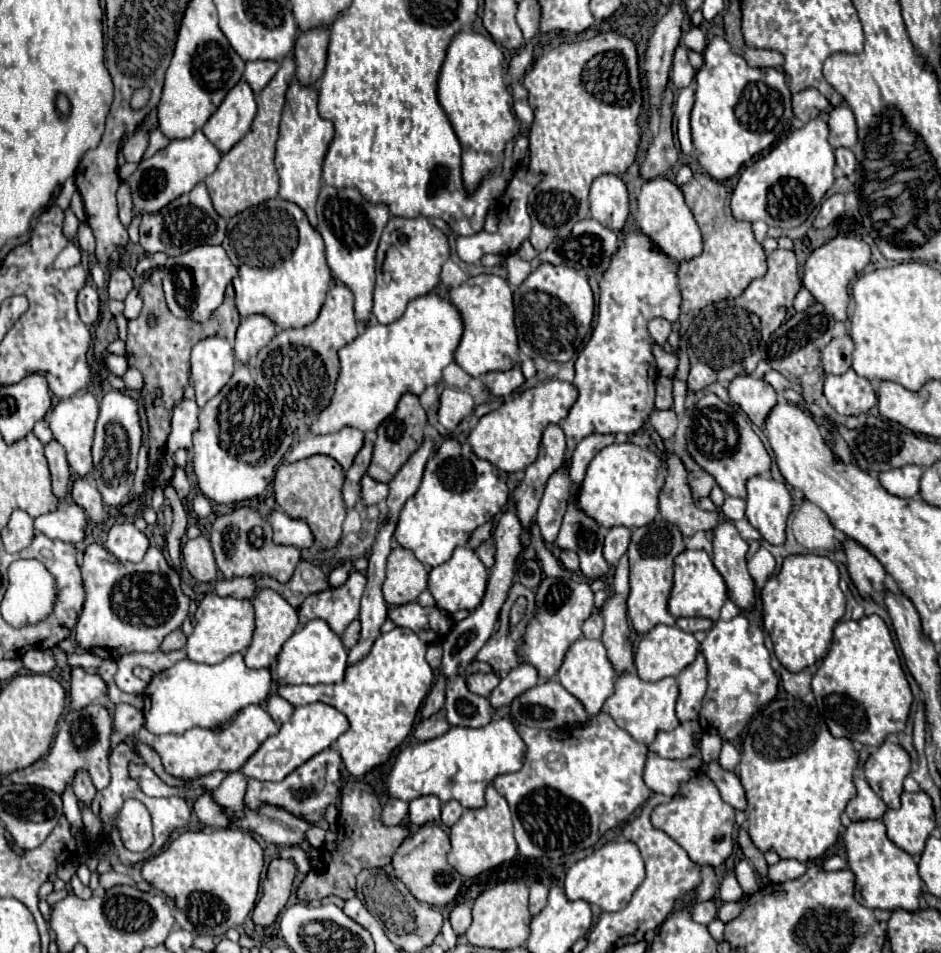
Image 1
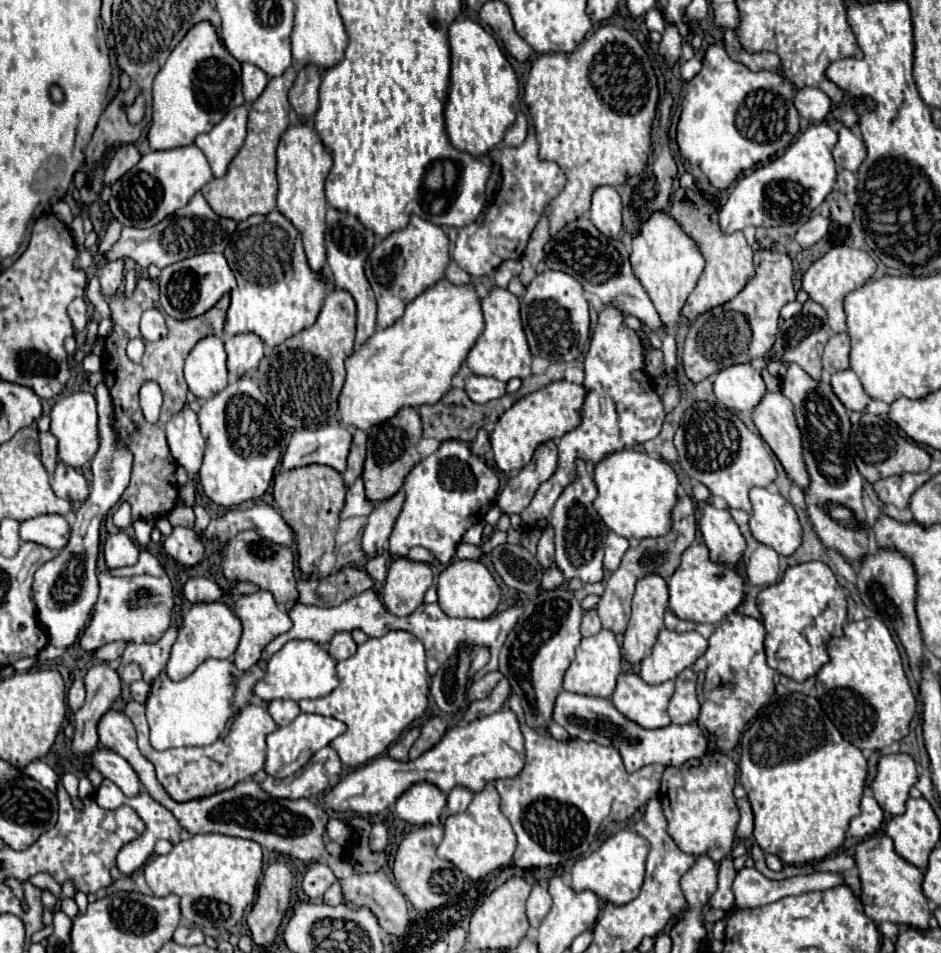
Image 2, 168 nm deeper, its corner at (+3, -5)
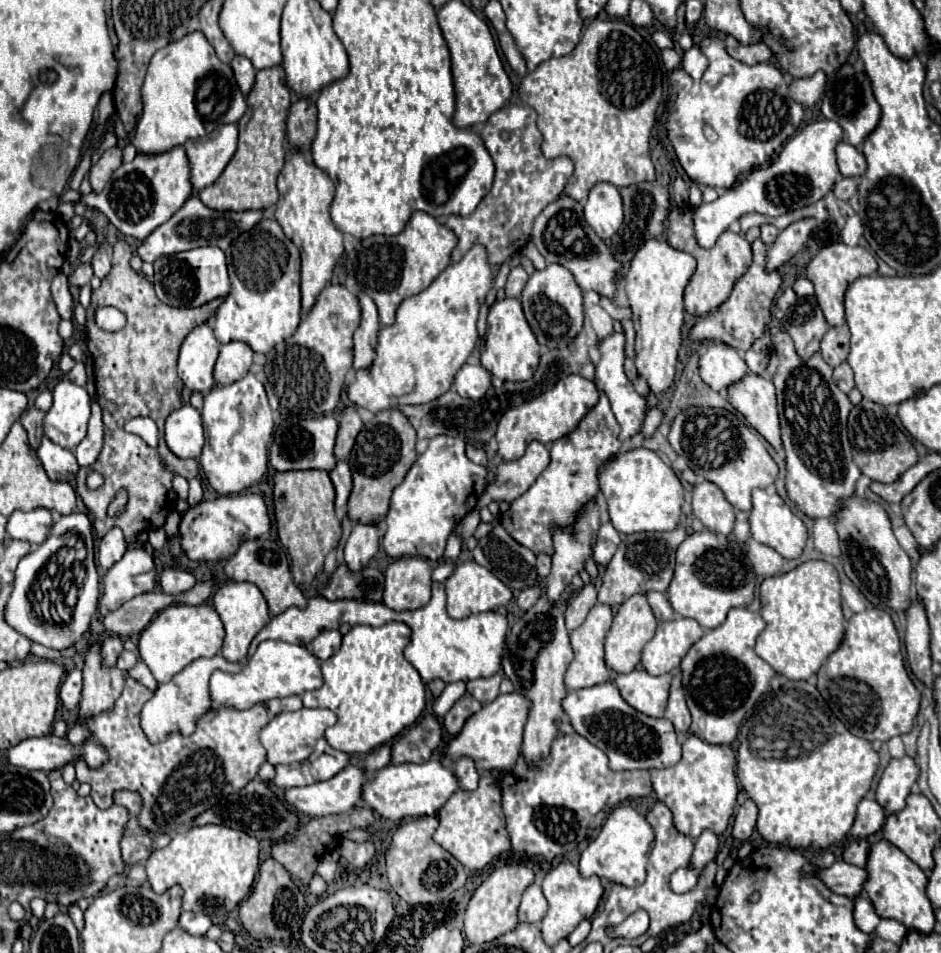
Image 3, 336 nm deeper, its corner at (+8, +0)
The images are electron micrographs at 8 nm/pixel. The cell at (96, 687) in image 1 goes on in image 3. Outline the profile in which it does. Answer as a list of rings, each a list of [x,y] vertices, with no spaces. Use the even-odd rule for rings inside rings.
[[[74,668],[68,672],[66,680],[60,686],[60,700],[66,710],[74,710],[80,704],[82,696],[82,670]]]

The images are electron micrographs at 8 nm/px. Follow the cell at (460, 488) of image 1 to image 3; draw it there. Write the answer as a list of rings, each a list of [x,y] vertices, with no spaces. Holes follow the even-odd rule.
[[[436,436],[430,440],[428,450],[418,456],[410,472],[406,474],[404,482],[392,492],[390,498],[390,510],[386,514],[386,534],[382,538],[382,548],[388,556],[400,558],[400,556],[420,556],[428,560],[440,560],[444,556],[446,540],[452,534],[454,526],[476,506],[478,496],[484,492],[486,484],[486,468],[474,464],[466,456],[466,442],[460,438],[448,438],[448,436]]]

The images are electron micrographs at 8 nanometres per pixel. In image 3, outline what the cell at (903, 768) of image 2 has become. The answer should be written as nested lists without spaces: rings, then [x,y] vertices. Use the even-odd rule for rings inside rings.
[[[910,756],[892,758],[876,790],[876,802],[888,812],[900,812],[906,806],[912,784],[918,780],[918,766]]]

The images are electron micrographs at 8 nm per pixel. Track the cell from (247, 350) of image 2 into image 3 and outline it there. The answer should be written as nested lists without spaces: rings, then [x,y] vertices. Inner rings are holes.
[[[230,342],[220,348],[220,356],[214,366],[214,378],[218,384],[232,384],[240,380],[252,366],[252,350],[244,342]]]

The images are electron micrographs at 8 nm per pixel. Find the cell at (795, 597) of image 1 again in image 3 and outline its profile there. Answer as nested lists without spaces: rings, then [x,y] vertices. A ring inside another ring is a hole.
[[[808,560],[786,574],[766,578],[760,586],[760,602],[766,628],[756,640],[756,654],[790,680],[816,674],[844,638],[838,572],[824,560]]]

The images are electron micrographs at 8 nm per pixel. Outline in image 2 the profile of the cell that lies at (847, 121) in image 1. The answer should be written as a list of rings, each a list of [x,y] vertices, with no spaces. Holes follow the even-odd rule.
[[[841,125],[839,141],[833,147],[833,157],[839,167],[855,173],[865,159],[865,141],[853,129]]]

